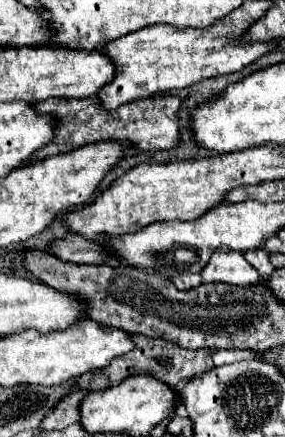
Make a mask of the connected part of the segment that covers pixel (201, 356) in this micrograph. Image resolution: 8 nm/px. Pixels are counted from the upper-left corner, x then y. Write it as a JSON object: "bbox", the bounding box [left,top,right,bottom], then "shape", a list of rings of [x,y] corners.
{"bbox":[70,335,214,391],"shape":[[[132,335],[134,339],[134,351],[120,355],[118,359],[112,359],[108,367],[102,371],[90,371],[82,375],[70,389],[86,389],[86,391],[100,391],[106,387],[112,387],[120,381],[124,381],[130,375],[152,375],[154,379],[160,379],[168,383],[174,391],[182,391],[182,387],[188,383],[190,377],[200,375],[204,371],[210,371],[214,367],[212,363],[212,351],[210,349],[184,349],[178,347],[178,343],[170,343],[166,339],[150,339],[146,335]]]}

